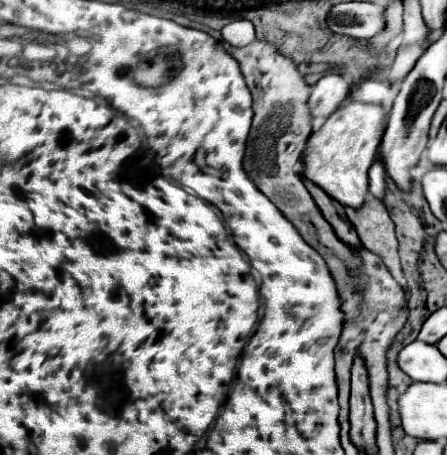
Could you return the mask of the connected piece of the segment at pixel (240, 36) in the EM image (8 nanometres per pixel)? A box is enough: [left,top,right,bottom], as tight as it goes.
[223,19,255,47]

